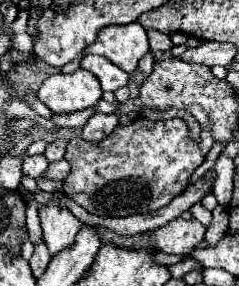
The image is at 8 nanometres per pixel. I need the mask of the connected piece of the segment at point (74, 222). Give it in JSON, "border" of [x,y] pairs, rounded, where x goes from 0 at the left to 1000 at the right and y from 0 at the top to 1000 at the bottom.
{"border":[[[251,675],[226,682],[226,696],[167,731],[167,780],[184,815],[184,850],[209,878],[209,892],[243,892],[259,871],[310,857],[310,829],[343,801],[343,780],[276,731],[243,717]]]}

